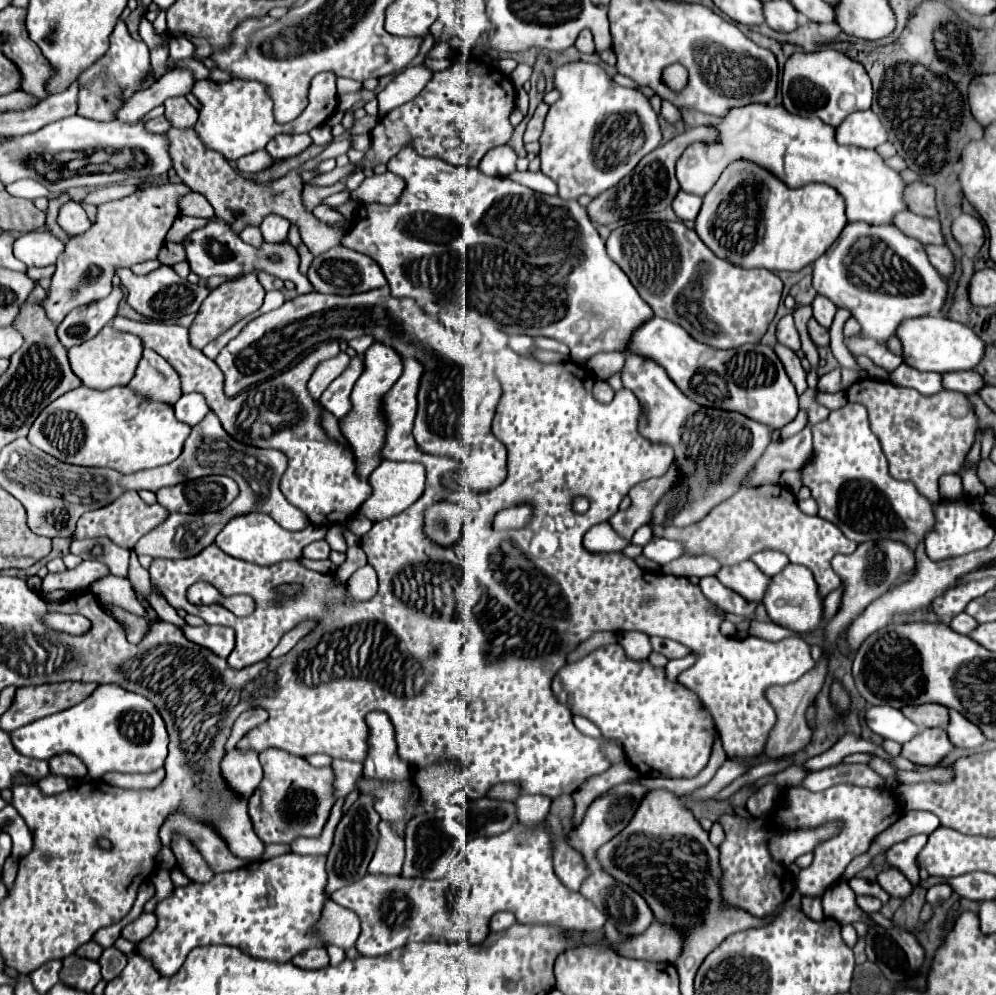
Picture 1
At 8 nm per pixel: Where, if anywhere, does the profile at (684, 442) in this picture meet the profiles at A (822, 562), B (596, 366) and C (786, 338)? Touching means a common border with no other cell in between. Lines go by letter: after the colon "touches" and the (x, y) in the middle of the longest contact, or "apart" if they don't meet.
A: touches (727, 498)
B: touches (623, 363)
C: apart

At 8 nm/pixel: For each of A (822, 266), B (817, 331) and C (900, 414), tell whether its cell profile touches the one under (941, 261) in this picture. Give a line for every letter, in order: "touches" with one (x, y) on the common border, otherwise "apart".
A: touches (932, 264)
B: apart
C: apart

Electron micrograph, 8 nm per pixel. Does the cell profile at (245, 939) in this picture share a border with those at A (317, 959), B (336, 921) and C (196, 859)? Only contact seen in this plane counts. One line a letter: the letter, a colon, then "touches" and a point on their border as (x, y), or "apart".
A: touches (306, 950)
B: touches (315, 925)
C: touches (200, 882)

